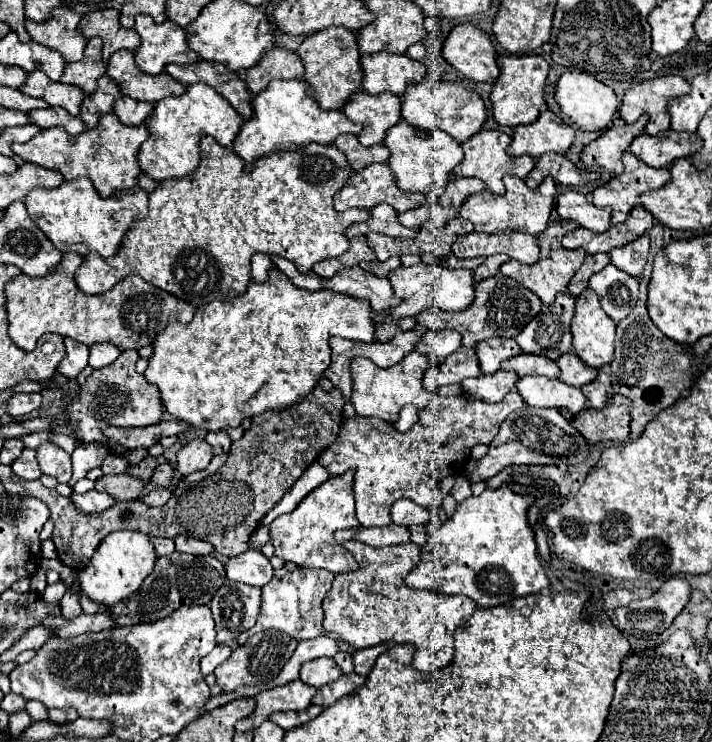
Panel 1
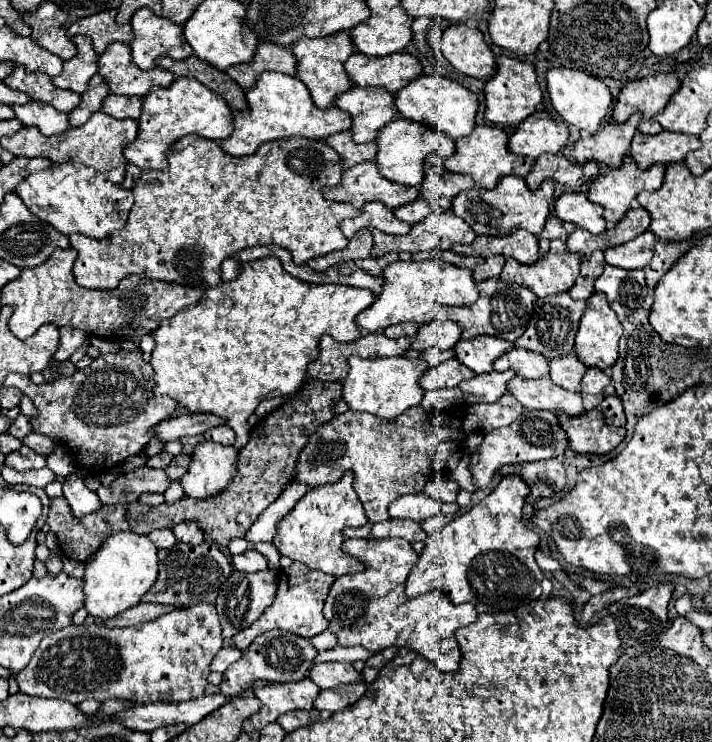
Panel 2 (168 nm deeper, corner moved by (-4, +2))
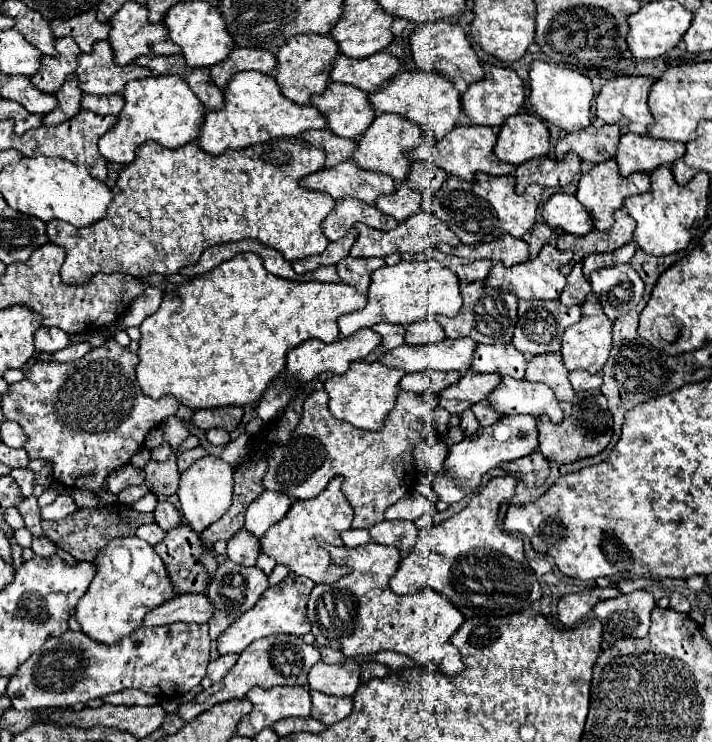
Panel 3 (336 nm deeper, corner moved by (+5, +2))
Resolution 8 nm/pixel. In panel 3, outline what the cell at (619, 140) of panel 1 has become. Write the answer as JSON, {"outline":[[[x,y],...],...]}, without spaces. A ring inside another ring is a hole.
{"outline":[[[617,123],[566,133],[556,143],[556,159],[564,159],[568,151],[574,151],[582,161],[602,163],[616,155],[618,139],[620,139],[620,126]]]}

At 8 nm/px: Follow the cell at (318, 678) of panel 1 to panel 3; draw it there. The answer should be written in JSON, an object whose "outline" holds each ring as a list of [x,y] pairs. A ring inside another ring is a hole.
{"outline":[[[344,659],[336,665],[318,661],[308,673],[308,685],[326,695],[352,697],[360,685],[360,663],[354,659]]]}

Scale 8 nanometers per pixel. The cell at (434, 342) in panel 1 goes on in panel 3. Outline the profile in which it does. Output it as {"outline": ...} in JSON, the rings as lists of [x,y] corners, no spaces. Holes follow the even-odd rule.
{"outline":[[[422,319],[406,327],[404,335],[408,345],[428,345],[444,339],[444,331],[436,319]]]}

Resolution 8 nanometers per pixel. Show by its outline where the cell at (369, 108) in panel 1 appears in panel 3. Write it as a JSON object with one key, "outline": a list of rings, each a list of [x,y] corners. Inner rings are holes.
{"outline":[[[330,83],[324,93],[312,95],[310,105],[316,107],[326,117],[328,129],[334,135],[340,135],[340,137],[346,137],[346,139],[358,139],[374,119],[374,109],[368,103],[368,93],[364,93],[364,91],[360,91],[360,89],[352,87],[352,85]]]}

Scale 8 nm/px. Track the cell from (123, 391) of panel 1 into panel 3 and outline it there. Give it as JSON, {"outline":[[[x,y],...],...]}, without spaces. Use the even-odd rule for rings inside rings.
{"outline":[[[108,339],[104,345],[92,349],[88,355],[72,363],[34,363],[30,367],[30,379],[12,383],[2,403],[4,417],[16,421],[26,433],[24,449],[28,459],[50,461],[54,479],[60,485],[68,489],[88,489],[98,495],[100,505],[116,503],[116,495],[106,489],[106,477],[116,471],[116,467],[128,465],[132,455],[144,445],[148,431],[158,427],[166,417],[176,415],[180,405],[174,395],[164,395],[160,399],[146,397],[136,381],[136,365],[136,353],[132,353],[128,347],[122,347],[114,339]]]}

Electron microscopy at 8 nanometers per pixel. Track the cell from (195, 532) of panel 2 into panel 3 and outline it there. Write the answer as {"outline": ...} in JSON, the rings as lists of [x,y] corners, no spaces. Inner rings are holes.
{"outline":[[[158,497],[158,505],[154,509],[154,521],[164,529],[164,531],[170,531],[172,527],[180,525],[180,513],[178,509],[164,497]]]}

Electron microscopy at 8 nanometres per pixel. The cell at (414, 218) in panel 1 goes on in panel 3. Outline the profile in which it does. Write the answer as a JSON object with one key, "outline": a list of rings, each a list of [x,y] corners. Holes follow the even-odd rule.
{"outline":[[[414,161],[408,177],[404,181],[396,181],[396,191],[380,195],[376,199],[376,207],[396,221],[404,221],[420,209],[422,193],[426,189],[440,189],[444,181],[446,173],[436,165],[428,161]]]}

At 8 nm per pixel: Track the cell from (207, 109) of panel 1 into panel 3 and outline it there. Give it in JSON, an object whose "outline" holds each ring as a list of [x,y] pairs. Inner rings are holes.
{"outline":[[[144,77],[130,81],[124,91],[124,109],[118,115],[118,123],[106,131],[98,149],[100,155],[110,163],[128,165],[134,161],[134,151],[144,141],[156,141],[162,147],[178,149],[188,141],[194,141],[198,135],[198,127],[202,125],[202,117],[206,113],[204,105],[196,99],[188,83],[180,77]]]}

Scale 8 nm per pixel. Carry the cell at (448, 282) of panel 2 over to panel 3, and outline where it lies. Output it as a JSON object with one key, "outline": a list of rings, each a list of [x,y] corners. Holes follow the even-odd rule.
{"outline":[[[434,259],[428,261],[400,261],[392,267],[382,267],[372,273],[372,283],[368,291],[368,305],[362,311],[348,313],[338,319],[340,335],[350,337],[362,327],[372,327],[376,323],[396,323],[396,325],[410,325],[420,321],[428,315],[446,315],[454,317],[456,311],[462,307],[460,295],[460,281],[456,275],[440,265]]]}

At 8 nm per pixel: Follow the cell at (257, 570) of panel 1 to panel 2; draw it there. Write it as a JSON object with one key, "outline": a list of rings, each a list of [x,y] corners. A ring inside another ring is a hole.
{"outline":[[[245,551],[241,555],[233,555],[233,567],[243,573],[257,573],[269,569],[267,559],[257,551]]]}

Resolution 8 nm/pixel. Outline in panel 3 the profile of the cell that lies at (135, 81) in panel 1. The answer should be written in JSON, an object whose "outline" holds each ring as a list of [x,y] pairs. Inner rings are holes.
{"outline":[[[98,41],[92,53],[88,55],[82,53],[78,57],[76,75],[78,75],[78,87],[84,93],[112,95],[112,93],[120,93],[128,81],[148,77],[150,71],[138,65],[126,65],[126,67],[116,65],[110,43]]]}

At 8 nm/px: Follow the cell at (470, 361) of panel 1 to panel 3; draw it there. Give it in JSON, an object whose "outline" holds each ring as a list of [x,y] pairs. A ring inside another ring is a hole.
{"outline":[[[416,371],[416,373],[406,373],[400,381],[400,389],[412,391],[412,393],[440,393],[452,383],[456,383],[462,377],[460,371]]]}

